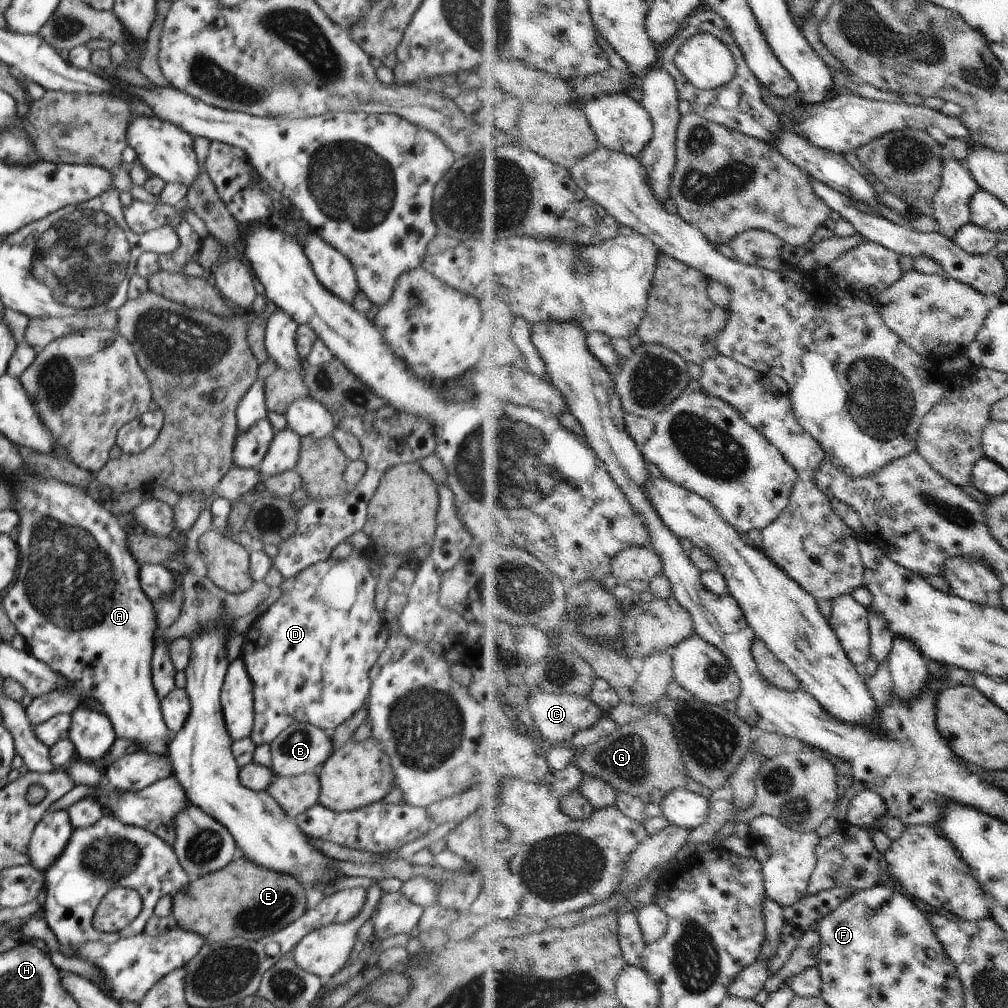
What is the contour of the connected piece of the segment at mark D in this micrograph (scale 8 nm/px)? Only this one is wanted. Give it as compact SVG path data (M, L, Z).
M366 553L336 560L331 556L308 566L296 578L284 579L282 596L244 634L241 658L252 680L254 722L249 736L255 745L271 744L292 723L308 722L331 733L367 704L370 668L385 651L389 638L376 609L376 582Z

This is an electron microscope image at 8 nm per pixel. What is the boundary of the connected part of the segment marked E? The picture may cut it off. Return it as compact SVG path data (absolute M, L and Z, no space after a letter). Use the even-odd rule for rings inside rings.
M246 858L232 860L226 868L189 882L173 896L171 914L177 926L200 934L208 942L244 936L260 940L290 924L307 911L306 888L303 884L274 870L266 870Z

